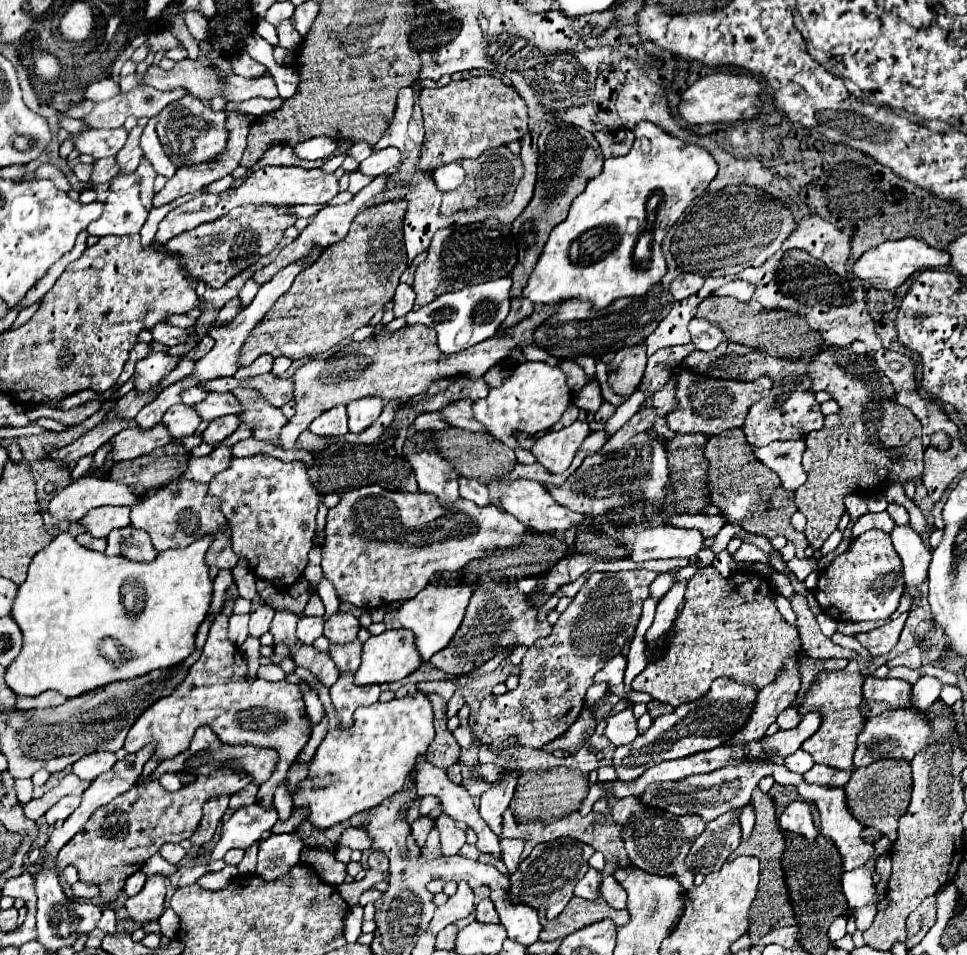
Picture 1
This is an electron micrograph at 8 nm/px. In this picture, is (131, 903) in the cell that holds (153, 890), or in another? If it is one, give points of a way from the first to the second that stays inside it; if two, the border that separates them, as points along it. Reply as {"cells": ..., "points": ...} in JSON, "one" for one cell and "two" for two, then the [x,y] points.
{"cells":"one","points":[[142,898]]}

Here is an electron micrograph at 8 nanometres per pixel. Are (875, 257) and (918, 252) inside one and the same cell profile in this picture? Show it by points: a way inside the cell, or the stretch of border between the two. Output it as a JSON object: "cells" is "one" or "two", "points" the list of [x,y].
{"cells":"one","points":[[896,262]]}

